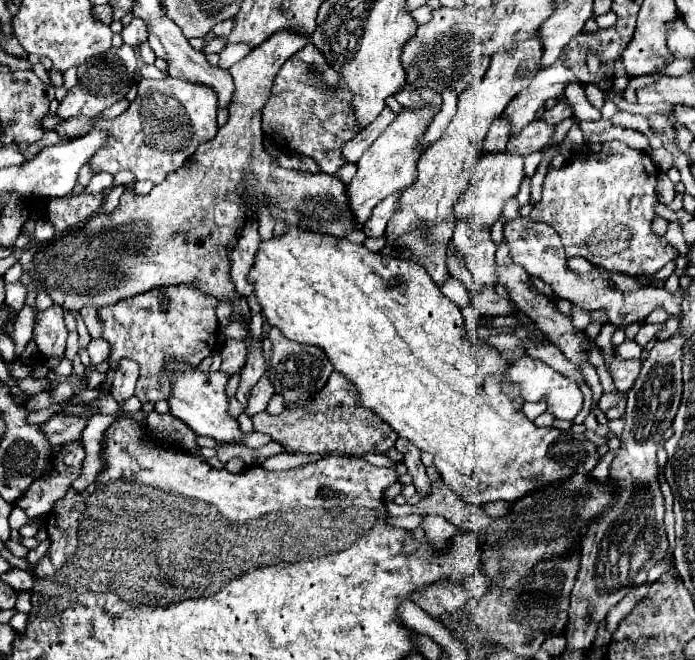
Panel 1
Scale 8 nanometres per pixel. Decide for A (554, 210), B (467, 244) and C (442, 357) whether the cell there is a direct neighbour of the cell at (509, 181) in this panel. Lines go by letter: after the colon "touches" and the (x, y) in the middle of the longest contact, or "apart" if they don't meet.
A: apart
B: touches (475, 230)
C: apart

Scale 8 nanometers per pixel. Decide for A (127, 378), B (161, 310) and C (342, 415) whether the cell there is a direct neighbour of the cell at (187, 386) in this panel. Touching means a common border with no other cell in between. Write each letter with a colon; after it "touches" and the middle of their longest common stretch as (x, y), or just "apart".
A: apart
B: touches (184, 363)
C: touches (264, 433)

